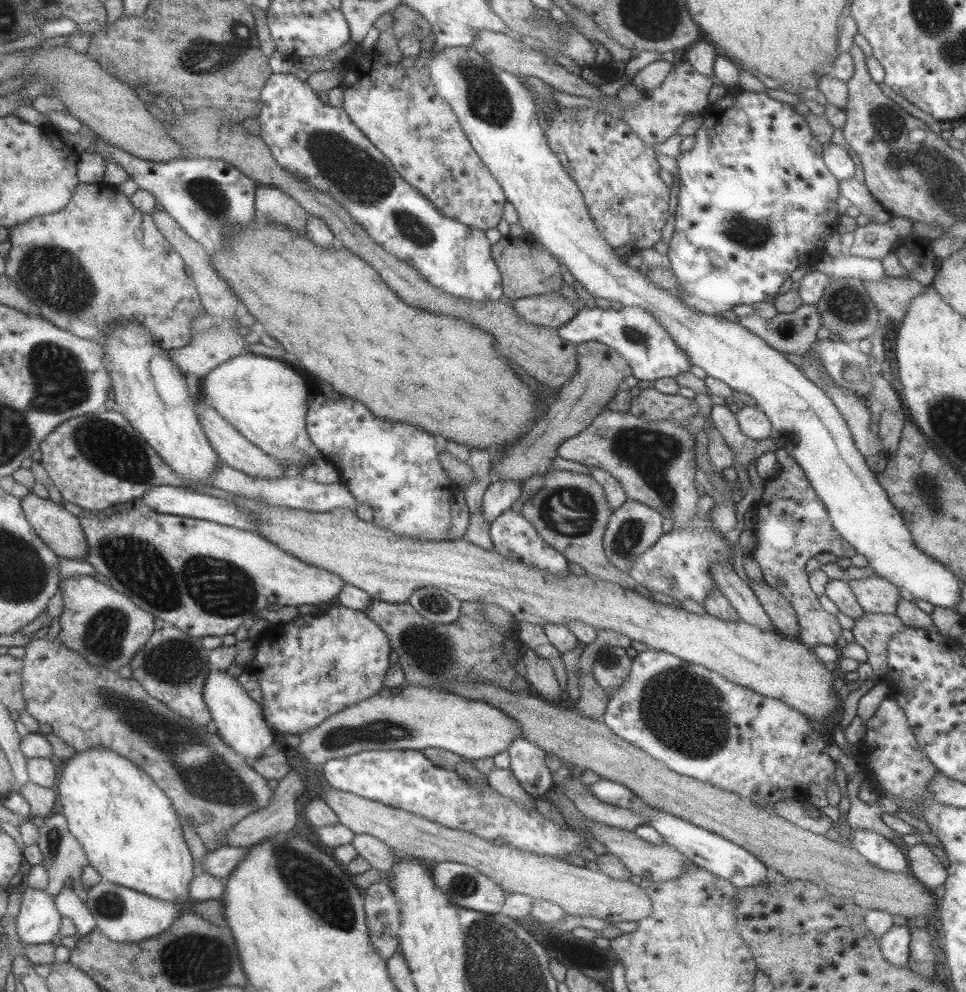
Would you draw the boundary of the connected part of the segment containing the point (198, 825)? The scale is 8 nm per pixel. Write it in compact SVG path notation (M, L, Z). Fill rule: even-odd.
M31 636L24 651L20 675L27 714L38 724L47 724L52 734L77 753L90 749L111 750L141 768L171 801L180 823L190 820L190 826L207 850L223 846L223 838L239 820L269 804L272 791L265 777L255 772L242 757L234 754L217 733L207 732L205 727L175 715L166 704L149 696L133 678L127 680L103 666L89 666L87 660L75 650L67 648L59 636L52 641Z

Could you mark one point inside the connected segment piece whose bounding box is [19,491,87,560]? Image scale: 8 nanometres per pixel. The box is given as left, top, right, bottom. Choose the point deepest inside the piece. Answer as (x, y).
(56, 527)

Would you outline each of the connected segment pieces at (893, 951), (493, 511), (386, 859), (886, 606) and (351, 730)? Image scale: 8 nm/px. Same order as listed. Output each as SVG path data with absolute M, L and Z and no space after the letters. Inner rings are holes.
M893 925L879 938L883 959L899 968L909 959L910 929L906 925Z
M495 481L489 484L489 487L483 493L481 507L479 512L485 522L495 520L501 512L513 508L517 497L521 493L522 484L518 481Z
M354 834L350 843L371 868L380 870L382 873L389 870L397 860L398 855L392 848L370 834Z
M873 575L847 580L857 604L867 613L895 614L900 589L888 580Z
M408 685L399 694L388 697L371 696L355 703L323 720L318 726L309 728L299 735L295 750L301 758L317 768L330 759L349 757L360 751L373 750L419 750L437 748L473 761L493 757L505 751L513 739L521 737L518 725L503 712L490 704L470 700L441 690L429 690L419 685Z

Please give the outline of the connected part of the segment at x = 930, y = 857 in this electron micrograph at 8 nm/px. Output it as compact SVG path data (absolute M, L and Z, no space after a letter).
M925 844L907 846L905 853L910 874L927 889L935 889L946 881L946 868Z

